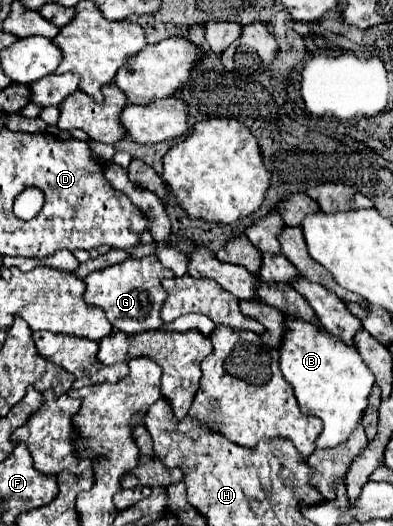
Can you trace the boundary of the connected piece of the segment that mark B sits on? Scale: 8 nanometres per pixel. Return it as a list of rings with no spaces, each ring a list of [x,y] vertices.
[[[285,319],[285,323],[287,333],[279,349],[279,363],[283,377],[293,385],[301,411],[323,419],[323,431],[319,433],[315,447],[331,449],[343,445],[363,421],[375,377],[369,367],[365,367],[357,349],[333,339],[333,335],[329,335],[325,329],[293,319]]]

